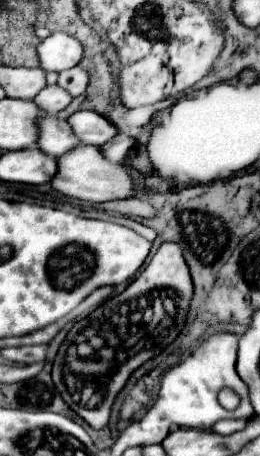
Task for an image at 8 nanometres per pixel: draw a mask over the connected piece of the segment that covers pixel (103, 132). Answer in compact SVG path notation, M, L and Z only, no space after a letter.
M78 111L68 119L68 123L82 143L96 145L96 147L102 147L118 133L112 121L108 121L104 115L94 111Z

